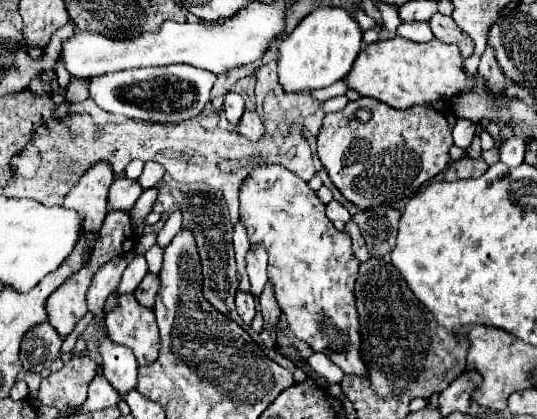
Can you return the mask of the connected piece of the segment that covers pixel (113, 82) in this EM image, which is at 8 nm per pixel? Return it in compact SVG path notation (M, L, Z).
M182 63L164 67L138 67L90 79L90 97L100 109L114 115L156 123L180 123L196 117L204 109L204 105L210 101L210 89L214 81L214 73Z

